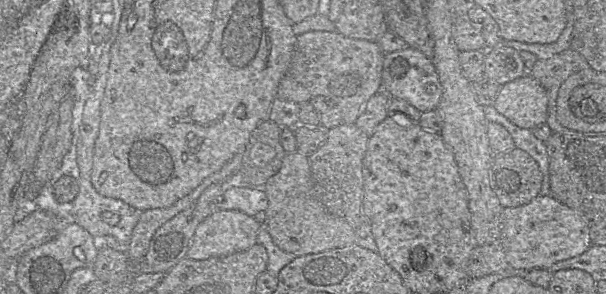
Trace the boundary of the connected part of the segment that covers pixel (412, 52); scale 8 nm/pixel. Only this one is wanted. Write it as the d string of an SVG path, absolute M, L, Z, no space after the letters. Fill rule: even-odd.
M411 47L385 54L382 90L390 98L408 102L421 113L437 110L442 96L442 86L433 62L423 53Z

